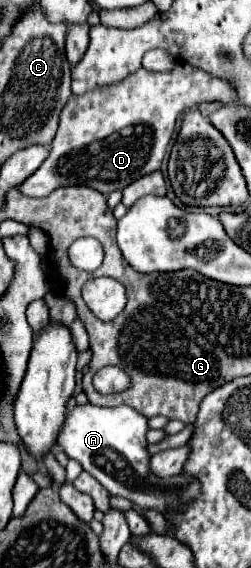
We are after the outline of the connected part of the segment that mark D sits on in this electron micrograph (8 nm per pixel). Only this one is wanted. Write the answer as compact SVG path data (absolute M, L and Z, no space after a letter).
M177 62L171 72L149 72L141 68L129 78L117 82L117 86L107 86L105 90L91 90L89 94L81 96L73 94L65 104L65 110L61 112L59 130L53 138L49 158L25 182L21 182L17 190L29 198L45 198L61 186L89 186L101 194L123 190L137 178L159 170L165 158L167 144L175 132L177 118L187 108L215 100L221 104L229 104L233 98L235 90L229 86L229 82L213 78L211 74L197 70L195 66L189 66L185 62Z

